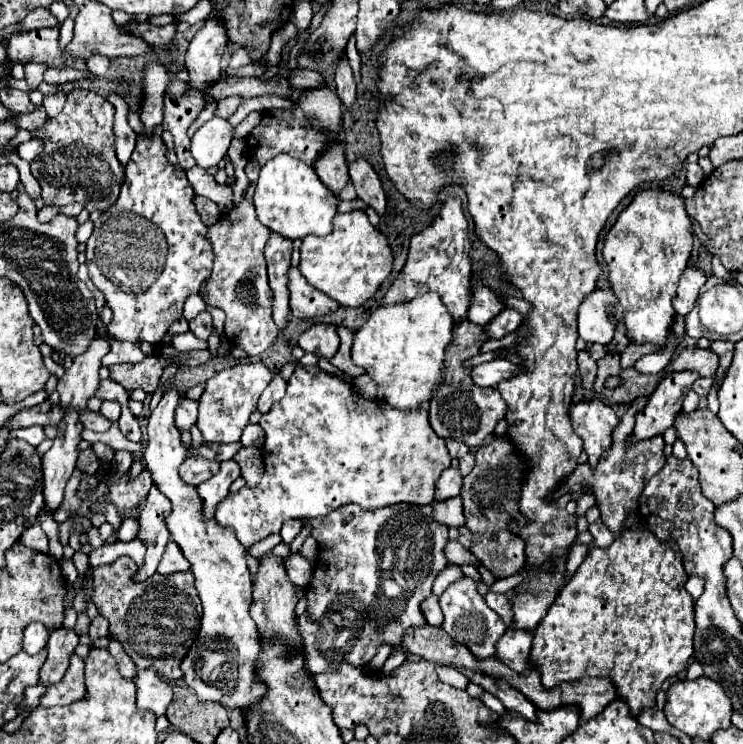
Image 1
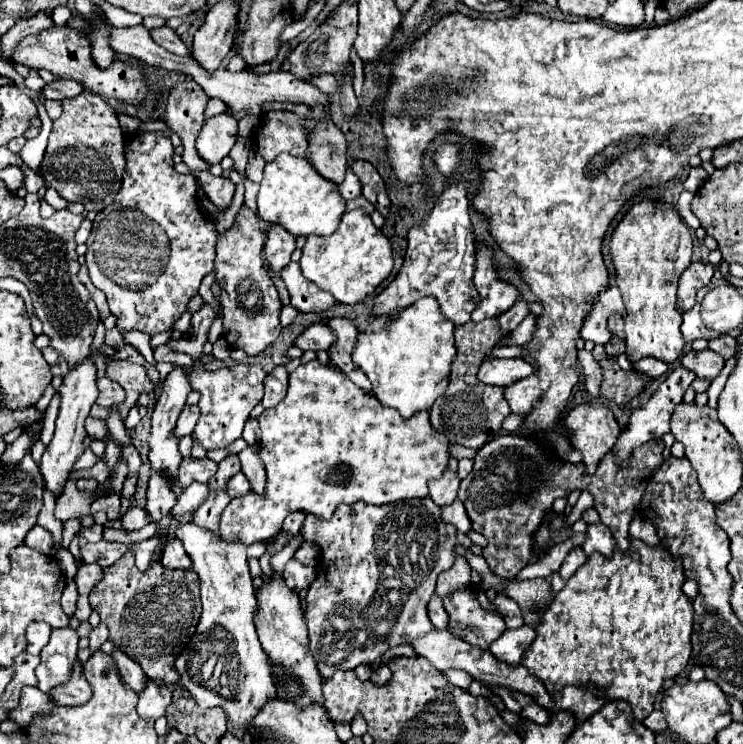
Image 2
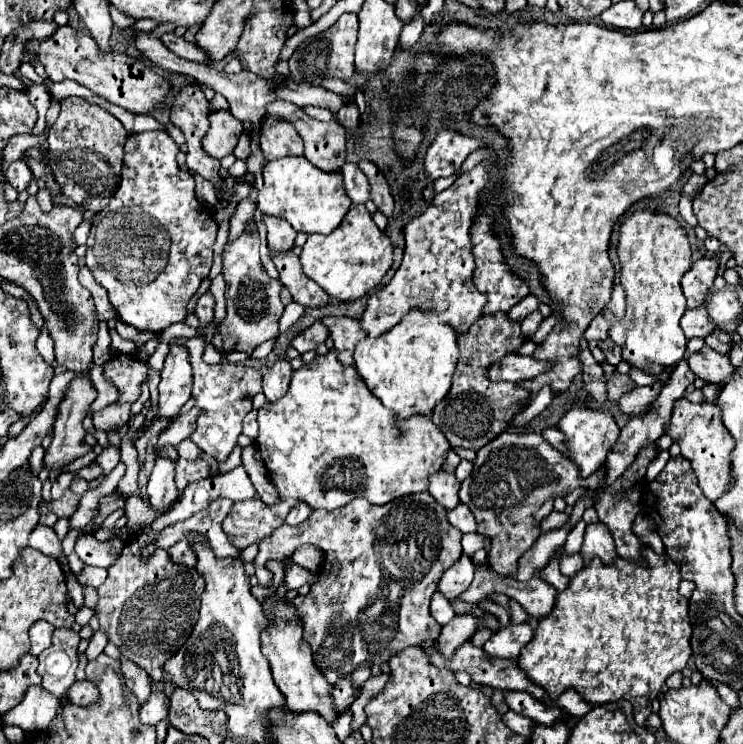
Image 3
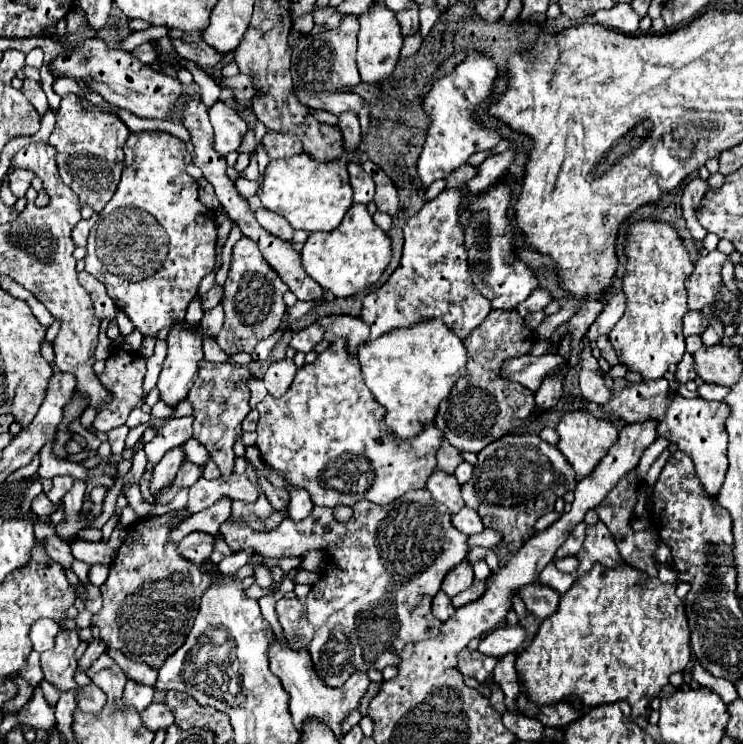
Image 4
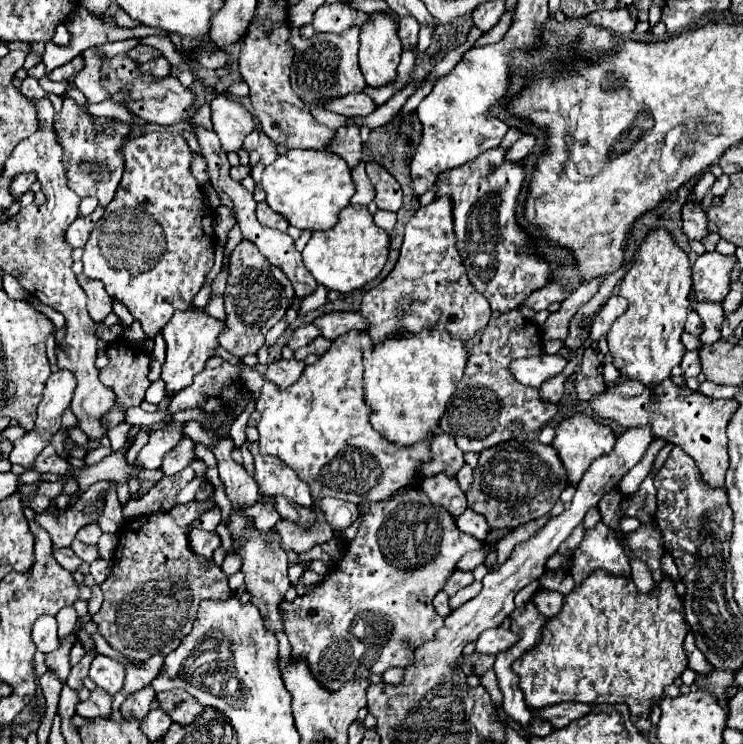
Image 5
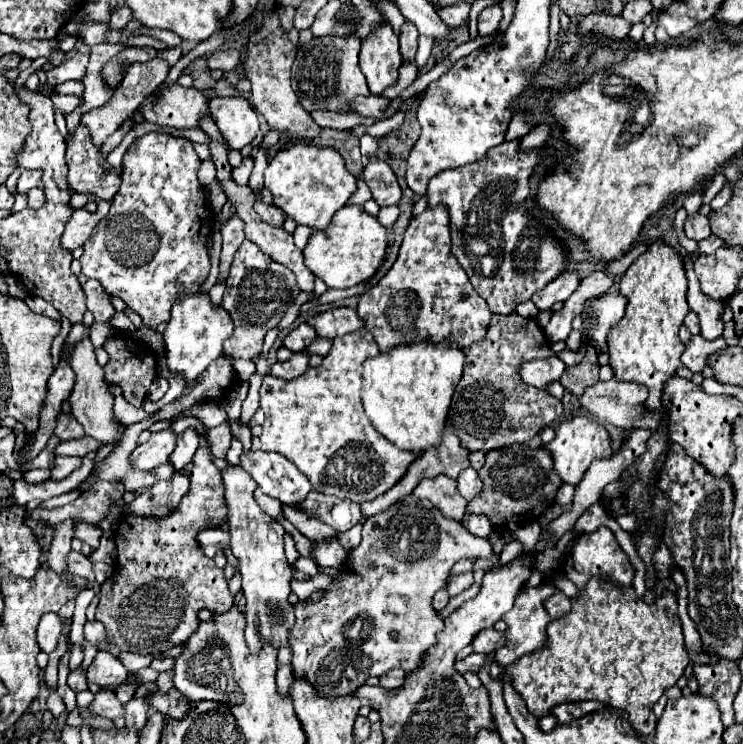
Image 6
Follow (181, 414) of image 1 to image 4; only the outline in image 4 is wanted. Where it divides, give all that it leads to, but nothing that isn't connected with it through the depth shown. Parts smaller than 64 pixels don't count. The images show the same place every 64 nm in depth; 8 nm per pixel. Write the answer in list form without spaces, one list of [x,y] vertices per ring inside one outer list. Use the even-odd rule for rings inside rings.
[[[192,416],[170,420],[160,428],[158,436],[144,446],[148,462],[156,464],[170,448],[184,444],[188,438],[192,438]]]

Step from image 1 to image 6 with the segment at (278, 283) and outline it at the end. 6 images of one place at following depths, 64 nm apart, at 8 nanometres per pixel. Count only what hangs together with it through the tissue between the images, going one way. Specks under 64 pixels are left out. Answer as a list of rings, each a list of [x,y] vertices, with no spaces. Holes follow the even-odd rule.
[[[260,200],[254,204],[254,208],[256,208],[260,220],[264,220],[264,222],[270,224],[270,226],[282,226],[284,220],[286,220],[286,216],[284,216],[278,208],[274,208],[274,206],[264,206]]]

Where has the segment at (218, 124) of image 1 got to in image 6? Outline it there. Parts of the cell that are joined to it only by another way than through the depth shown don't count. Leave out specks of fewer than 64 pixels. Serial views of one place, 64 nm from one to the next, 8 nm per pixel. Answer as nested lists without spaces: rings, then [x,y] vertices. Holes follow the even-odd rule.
[[[212,98],[208,102],[210,114],[228,142],[230,150],[240,150],[242,146],[250,144],[252,138],[258,134],[258,114],[244,98]]]

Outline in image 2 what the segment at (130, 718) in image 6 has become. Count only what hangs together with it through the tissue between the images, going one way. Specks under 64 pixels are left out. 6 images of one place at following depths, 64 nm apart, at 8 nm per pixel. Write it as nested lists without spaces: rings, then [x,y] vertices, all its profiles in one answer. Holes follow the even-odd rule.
[[[114,648],[112,658],[114,658],[116,664],[118,664],[118,670],[120,670],[122,680],[124,680],[132,690],[140,692],[140,690],[144,688],[142,684],[146,682],[146,676],[144,676],[142,668],[140,668],[136,662],[132,662],[128,656],[124,656],[124,652],[120,652],[118,648]]]

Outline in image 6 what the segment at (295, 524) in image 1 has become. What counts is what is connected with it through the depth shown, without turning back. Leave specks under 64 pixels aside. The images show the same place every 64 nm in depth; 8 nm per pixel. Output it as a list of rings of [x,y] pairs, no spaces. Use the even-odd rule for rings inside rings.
[[[250,450],[248,454],[242,454],[240,466],[256,480],[264,494],[278,498],[284,504],[302,502],[310,492],[306,476],[276,452]]]

